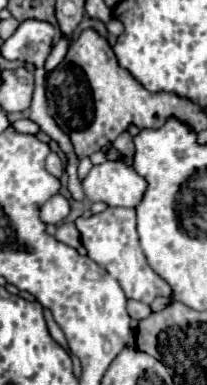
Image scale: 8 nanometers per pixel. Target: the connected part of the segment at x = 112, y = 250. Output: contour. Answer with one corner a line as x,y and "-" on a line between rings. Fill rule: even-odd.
107,208
91,218
79,218
75,224
81,232
81,242
87,248
89,258
121,284
127,298
151,304
157,296
171,296
169,284
145,260
135,228
135,208

